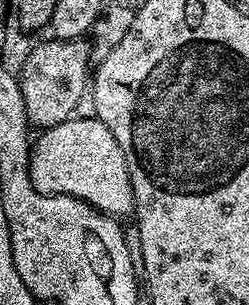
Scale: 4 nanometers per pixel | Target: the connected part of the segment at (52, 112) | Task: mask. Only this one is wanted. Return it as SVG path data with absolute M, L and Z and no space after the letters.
M85 38L48 39L30 50L25 65L19 71L25 113L29 116L30 125L37 127L38 124L41 130L70 119L76 113L73 111L80 106L81 99L84 96L86 99L91 84L90 41Z

